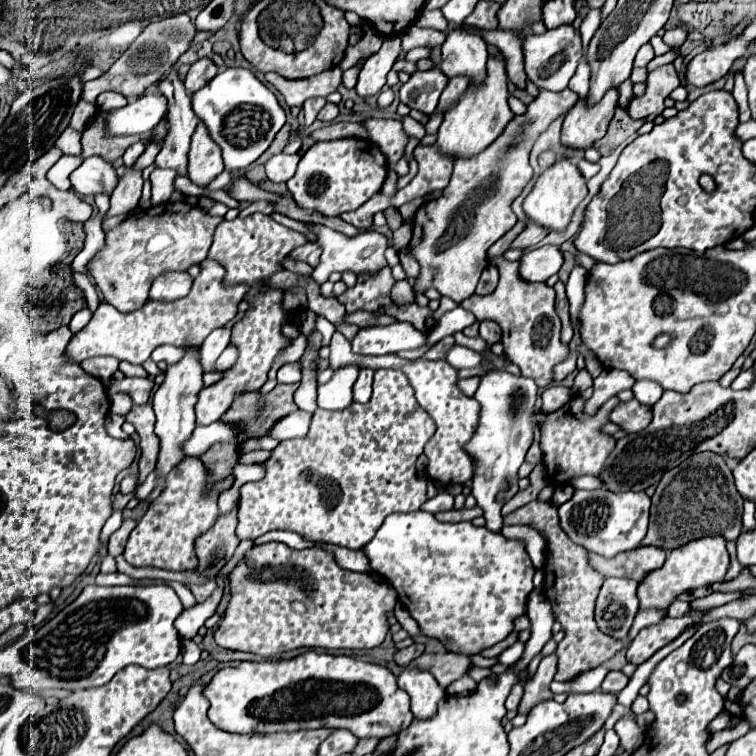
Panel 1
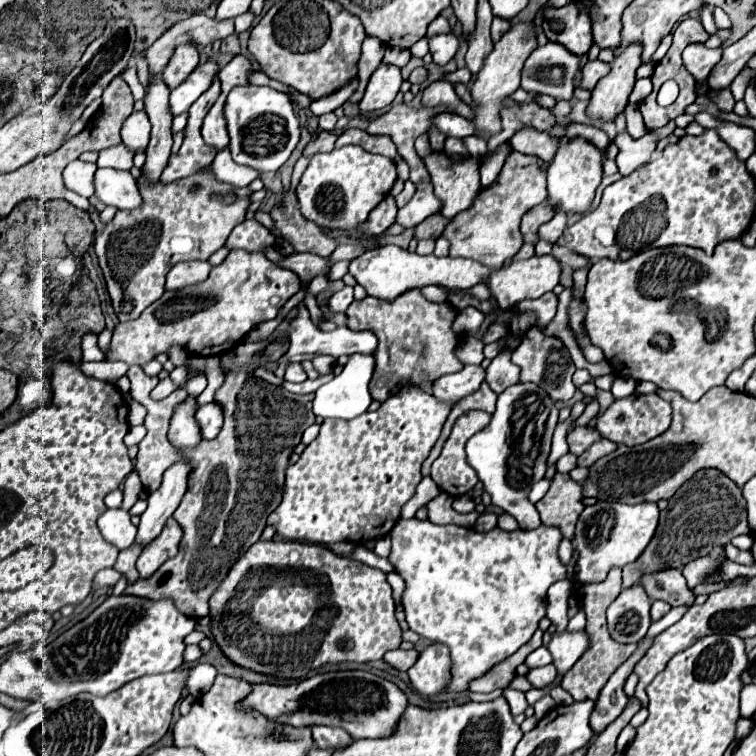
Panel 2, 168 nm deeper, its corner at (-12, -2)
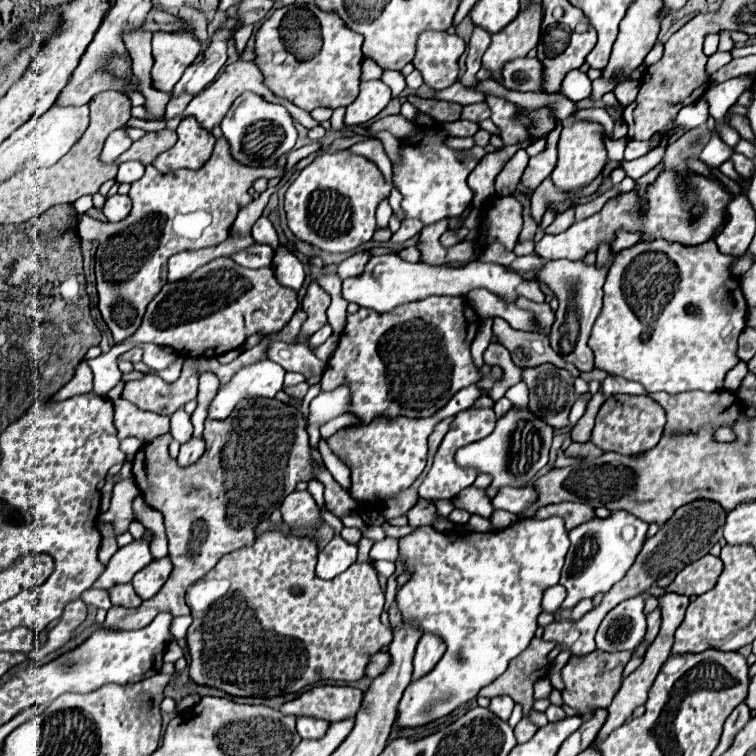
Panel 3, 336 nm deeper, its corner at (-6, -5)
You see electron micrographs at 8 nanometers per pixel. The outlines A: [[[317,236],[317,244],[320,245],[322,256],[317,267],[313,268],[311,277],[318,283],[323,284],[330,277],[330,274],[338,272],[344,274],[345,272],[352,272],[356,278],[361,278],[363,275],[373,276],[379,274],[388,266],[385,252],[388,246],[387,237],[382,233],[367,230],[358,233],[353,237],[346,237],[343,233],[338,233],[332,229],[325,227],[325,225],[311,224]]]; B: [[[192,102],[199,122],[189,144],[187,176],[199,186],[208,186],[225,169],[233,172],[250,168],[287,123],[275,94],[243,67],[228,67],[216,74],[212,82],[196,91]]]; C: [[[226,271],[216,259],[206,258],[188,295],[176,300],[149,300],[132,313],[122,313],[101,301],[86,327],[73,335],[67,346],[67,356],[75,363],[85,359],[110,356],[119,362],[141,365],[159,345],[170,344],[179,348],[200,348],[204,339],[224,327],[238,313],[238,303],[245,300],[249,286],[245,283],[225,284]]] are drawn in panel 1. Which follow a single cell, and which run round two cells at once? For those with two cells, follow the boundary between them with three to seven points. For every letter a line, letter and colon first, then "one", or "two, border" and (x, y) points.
A: one
B: two, border (199, 120), (204, 123), (211, 138), (219, 147), (225, 168)
C: one

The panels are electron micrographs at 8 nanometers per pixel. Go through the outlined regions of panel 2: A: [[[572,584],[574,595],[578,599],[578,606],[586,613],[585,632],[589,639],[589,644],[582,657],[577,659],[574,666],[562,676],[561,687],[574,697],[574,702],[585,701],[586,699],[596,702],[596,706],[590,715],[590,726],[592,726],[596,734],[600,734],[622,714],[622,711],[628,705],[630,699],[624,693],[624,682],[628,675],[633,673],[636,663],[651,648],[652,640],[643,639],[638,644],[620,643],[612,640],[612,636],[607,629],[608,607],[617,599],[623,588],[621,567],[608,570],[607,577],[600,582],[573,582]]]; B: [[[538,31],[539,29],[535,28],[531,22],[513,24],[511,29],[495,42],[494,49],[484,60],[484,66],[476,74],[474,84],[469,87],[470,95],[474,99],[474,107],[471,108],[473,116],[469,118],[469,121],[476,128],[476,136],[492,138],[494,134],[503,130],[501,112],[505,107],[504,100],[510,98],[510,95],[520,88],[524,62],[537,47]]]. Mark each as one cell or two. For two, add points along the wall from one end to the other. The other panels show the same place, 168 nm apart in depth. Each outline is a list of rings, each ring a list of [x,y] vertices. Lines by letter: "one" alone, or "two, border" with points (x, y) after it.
A: two, border (637, 644), (635, 650), (607, 679), (600, 689), (595, 699), (596, 701)
B: one

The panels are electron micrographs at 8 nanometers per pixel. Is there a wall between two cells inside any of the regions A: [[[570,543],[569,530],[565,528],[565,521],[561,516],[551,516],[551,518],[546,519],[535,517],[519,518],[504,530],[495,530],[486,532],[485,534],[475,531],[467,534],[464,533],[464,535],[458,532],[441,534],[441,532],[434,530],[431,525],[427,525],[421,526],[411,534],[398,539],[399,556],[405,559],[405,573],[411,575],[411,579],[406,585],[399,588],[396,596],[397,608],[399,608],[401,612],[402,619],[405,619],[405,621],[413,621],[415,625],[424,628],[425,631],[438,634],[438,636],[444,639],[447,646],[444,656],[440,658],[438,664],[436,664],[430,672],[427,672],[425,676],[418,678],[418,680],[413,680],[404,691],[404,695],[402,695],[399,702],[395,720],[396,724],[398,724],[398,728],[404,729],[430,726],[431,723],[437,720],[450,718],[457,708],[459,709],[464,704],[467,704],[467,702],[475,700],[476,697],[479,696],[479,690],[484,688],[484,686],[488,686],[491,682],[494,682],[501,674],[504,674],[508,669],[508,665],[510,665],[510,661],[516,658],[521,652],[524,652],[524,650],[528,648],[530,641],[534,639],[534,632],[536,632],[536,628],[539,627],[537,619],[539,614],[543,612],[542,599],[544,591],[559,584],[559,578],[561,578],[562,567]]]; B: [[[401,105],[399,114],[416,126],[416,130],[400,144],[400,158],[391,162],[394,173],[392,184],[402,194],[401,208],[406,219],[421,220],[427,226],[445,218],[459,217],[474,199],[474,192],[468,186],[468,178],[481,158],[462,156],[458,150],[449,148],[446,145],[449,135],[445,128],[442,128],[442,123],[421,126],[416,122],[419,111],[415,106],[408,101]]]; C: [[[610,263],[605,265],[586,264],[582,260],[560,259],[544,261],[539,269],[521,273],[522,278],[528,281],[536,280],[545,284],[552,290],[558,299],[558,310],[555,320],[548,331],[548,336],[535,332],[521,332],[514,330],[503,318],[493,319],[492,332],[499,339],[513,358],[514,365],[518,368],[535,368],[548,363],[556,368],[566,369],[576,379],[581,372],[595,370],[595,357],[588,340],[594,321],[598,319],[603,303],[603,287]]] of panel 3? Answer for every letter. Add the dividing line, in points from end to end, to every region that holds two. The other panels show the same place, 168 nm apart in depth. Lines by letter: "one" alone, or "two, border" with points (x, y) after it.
A: one
B: one
C: two, border (548, 336), (549, 345), (580, 373)

